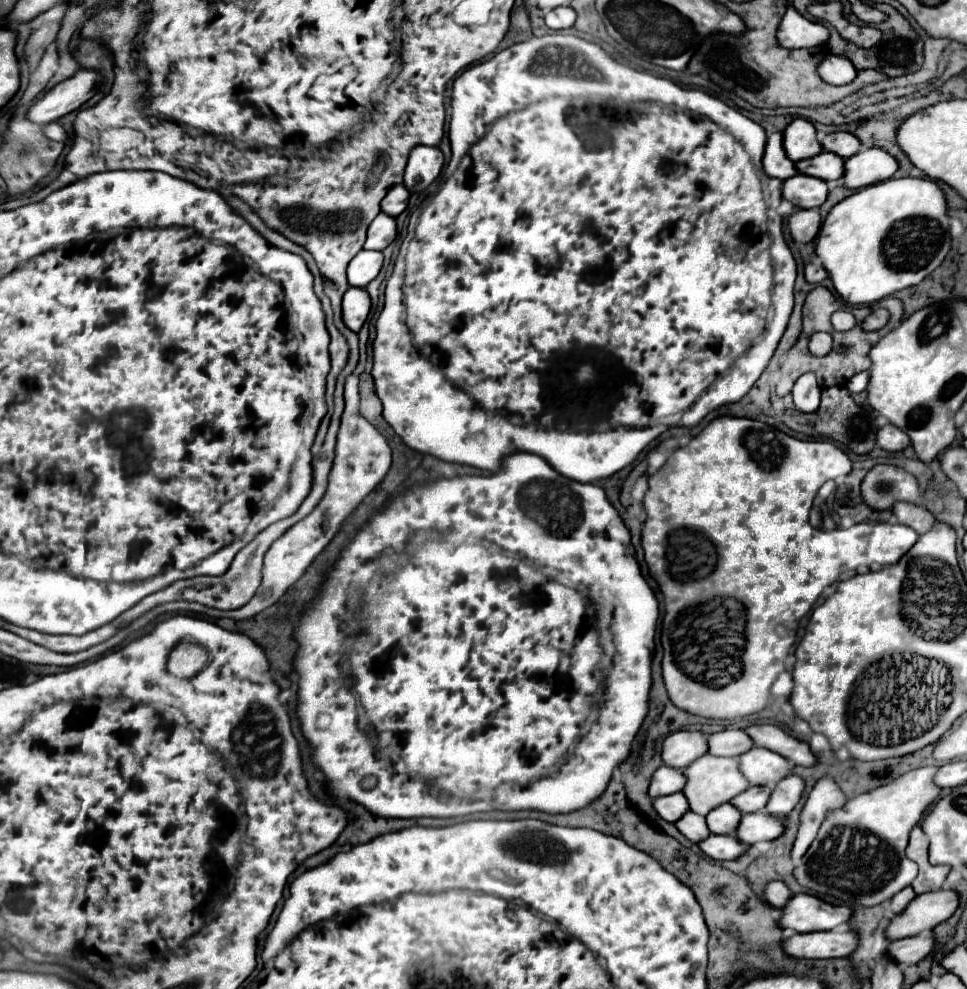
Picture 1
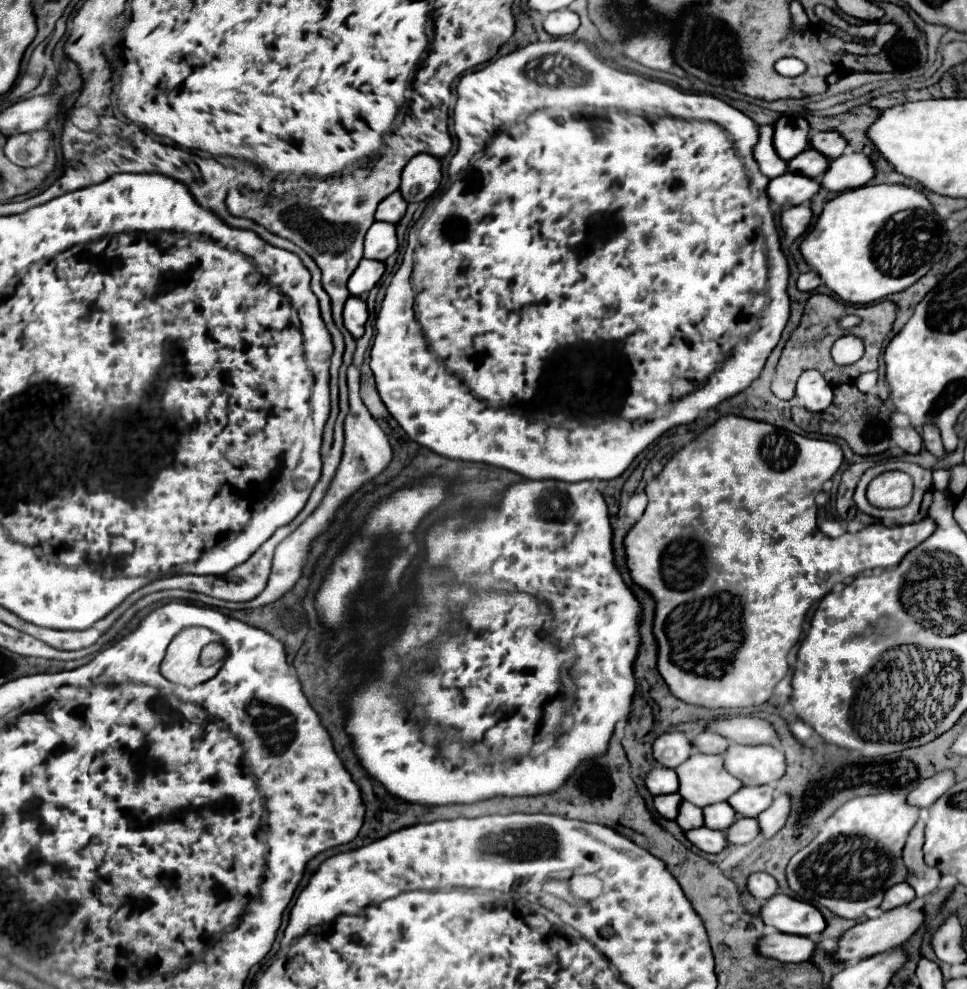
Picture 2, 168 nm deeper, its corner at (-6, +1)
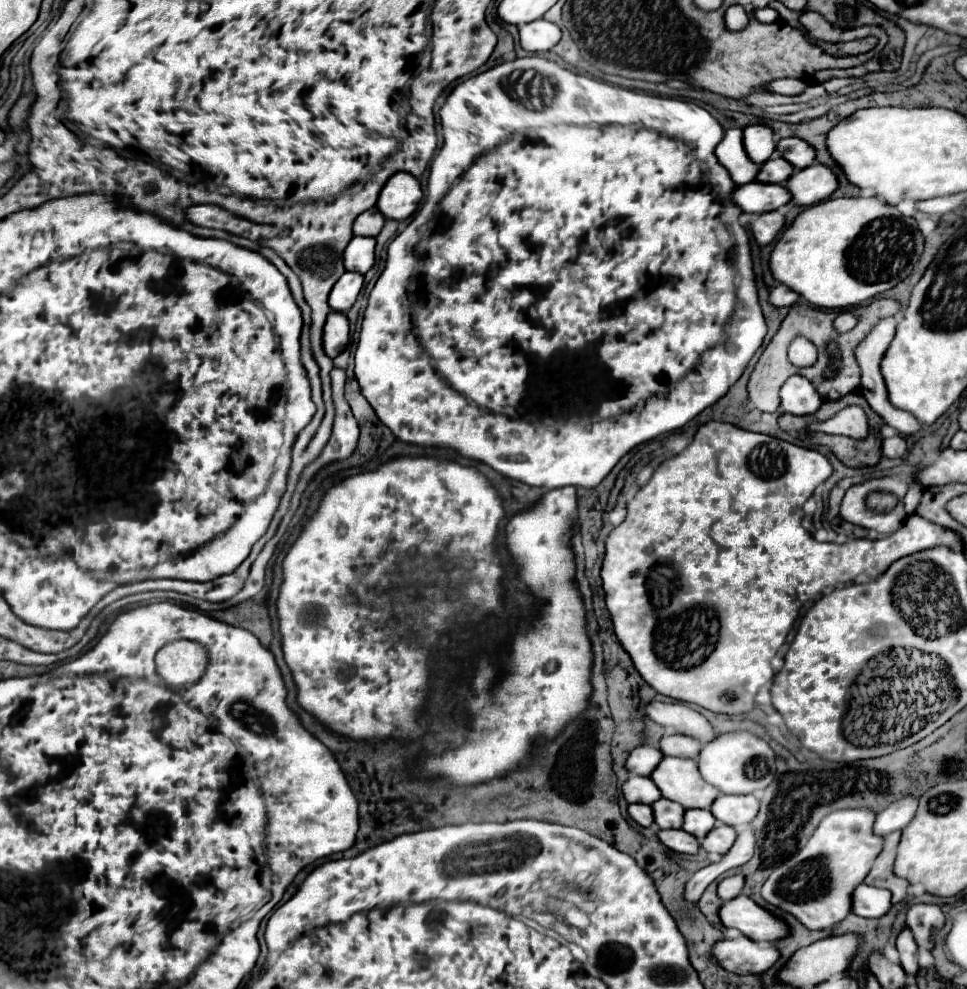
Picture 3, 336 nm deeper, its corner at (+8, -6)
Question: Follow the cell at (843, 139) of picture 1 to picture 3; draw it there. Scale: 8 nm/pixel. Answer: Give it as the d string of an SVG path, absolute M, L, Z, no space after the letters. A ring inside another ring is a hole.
M782 138L776 142L776 154L788 160L794 168L806 168L814 164L814 150L800 138Z

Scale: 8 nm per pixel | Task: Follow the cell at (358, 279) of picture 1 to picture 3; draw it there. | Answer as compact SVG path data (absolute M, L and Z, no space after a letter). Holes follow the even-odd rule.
M354 272L342 274L328 296L330 308L334 312L348 312L352 308L352 304L356 302L362 284L364 284L364 278L360 274L354 274Z

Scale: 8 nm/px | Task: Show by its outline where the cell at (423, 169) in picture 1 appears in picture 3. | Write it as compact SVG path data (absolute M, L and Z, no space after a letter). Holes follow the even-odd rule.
M394 174L386 182L386 186L380 192L380 198L376 202L376 208L382 212L388 220L406 220L412 216L422 200L420 182L410 174Z

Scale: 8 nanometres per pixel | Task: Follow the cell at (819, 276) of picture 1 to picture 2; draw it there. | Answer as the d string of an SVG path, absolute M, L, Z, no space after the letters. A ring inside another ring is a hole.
M808 271L798 277L798 289L800 291L814 291L818 285L822 285L822 279L816 271Z

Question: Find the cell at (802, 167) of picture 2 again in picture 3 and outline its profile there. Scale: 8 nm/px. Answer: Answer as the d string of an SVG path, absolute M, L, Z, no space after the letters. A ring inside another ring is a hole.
M770 158L764 164L760 164L760 170L754 180L764 184L782 184L792 172L794 168L784 158Z

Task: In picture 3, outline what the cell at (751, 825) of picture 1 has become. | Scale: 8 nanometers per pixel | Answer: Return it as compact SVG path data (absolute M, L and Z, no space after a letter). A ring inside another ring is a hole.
M718 824L716 828L712 828L702 840L700 846L706 852L716 852L716 854L726 854L726 850L730 850L730 846L736 840L736 832L734 828L726 826L726 824Z

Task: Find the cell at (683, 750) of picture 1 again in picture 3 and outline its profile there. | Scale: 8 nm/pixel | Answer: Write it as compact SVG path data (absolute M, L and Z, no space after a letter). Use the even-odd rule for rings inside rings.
M646 744L636 746L626 760L626 770L630 774L650 776L660 760L662 760L662 752L656 746L646 746Z

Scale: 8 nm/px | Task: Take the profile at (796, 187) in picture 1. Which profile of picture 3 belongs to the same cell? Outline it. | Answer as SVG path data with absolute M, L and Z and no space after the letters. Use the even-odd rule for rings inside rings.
M748 182L742 186L736 186L732 190L732 204L738 206L742 212L770 212L790 202L790 194L784 186L778 184L760 184L760 182Z

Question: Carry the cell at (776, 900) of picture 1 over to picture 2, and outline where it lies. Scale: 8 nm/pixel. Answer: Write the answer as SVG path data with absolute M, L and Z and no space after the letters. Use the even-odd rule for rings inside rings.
M752 873L748 877L748 889L756 897L756 901L764 903L778 893L778 881L768 873Z

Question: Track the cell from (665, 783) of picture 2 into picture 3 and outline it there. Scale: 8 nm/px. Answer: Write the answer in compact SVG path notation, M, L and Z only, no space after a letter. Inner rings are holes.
M632 776L624 782L622 786L622 794L626 798L628 804L640 802L640 804L654 804L662 794L658 790L658 786L644 776Z

